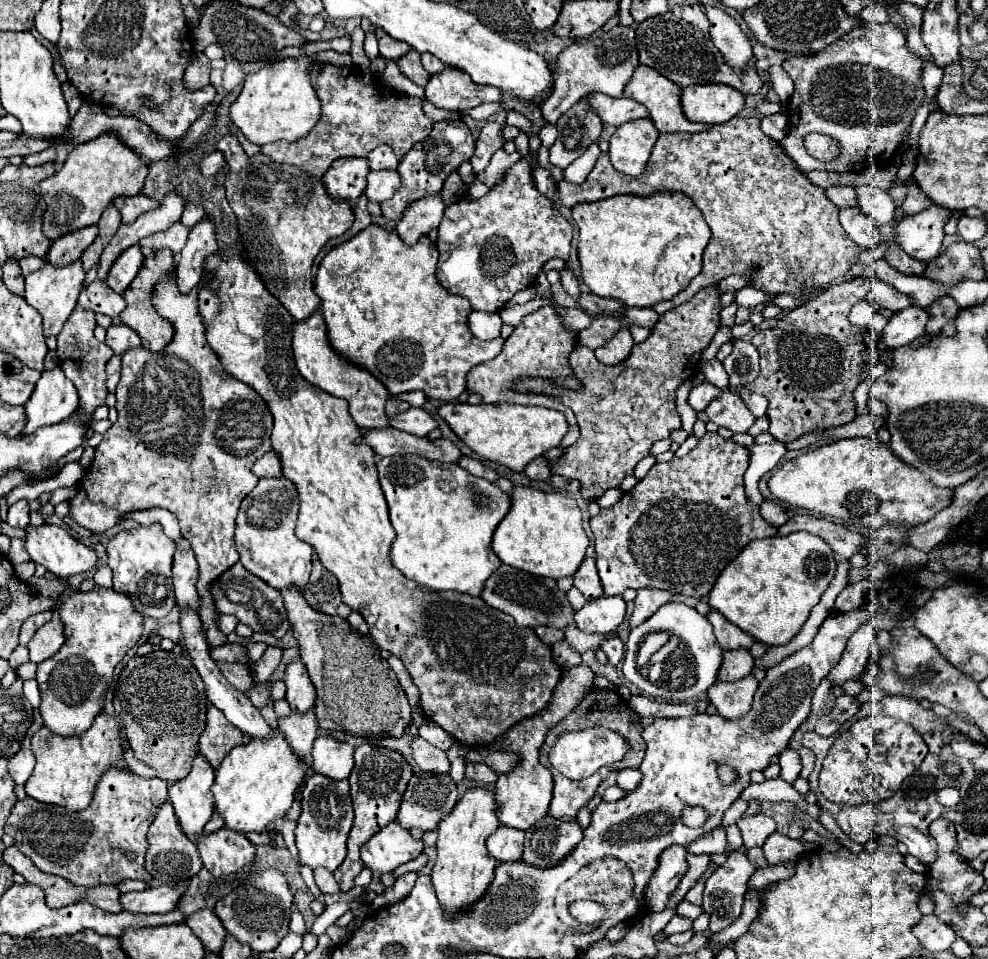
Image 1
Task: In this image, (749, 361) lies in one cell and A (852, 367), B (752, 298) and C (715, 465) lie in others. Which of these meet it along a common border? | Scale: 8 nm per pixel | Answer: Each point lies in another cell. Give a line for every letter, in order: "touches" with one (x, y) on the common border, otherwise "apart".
A: touches (758, 363)
B: apart
C: apart

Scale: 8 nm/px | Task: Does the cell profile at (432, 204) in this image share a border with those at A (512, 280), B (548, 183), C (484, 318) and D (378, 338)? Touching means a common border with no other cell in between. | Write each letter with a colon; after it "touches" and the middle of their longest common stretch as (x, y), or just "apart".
A: touches (442, 217)
B: apart
C: apart
D: touches (405, 243)

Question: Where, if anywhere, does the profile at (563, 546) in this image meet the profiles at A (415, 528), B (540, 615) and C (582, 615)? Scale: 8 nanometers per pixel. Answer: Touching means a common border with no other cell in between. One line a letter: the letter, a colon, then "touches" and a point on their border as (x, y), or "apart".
A: touches (495, 530)
B: touches (528, 572)
C: apart

